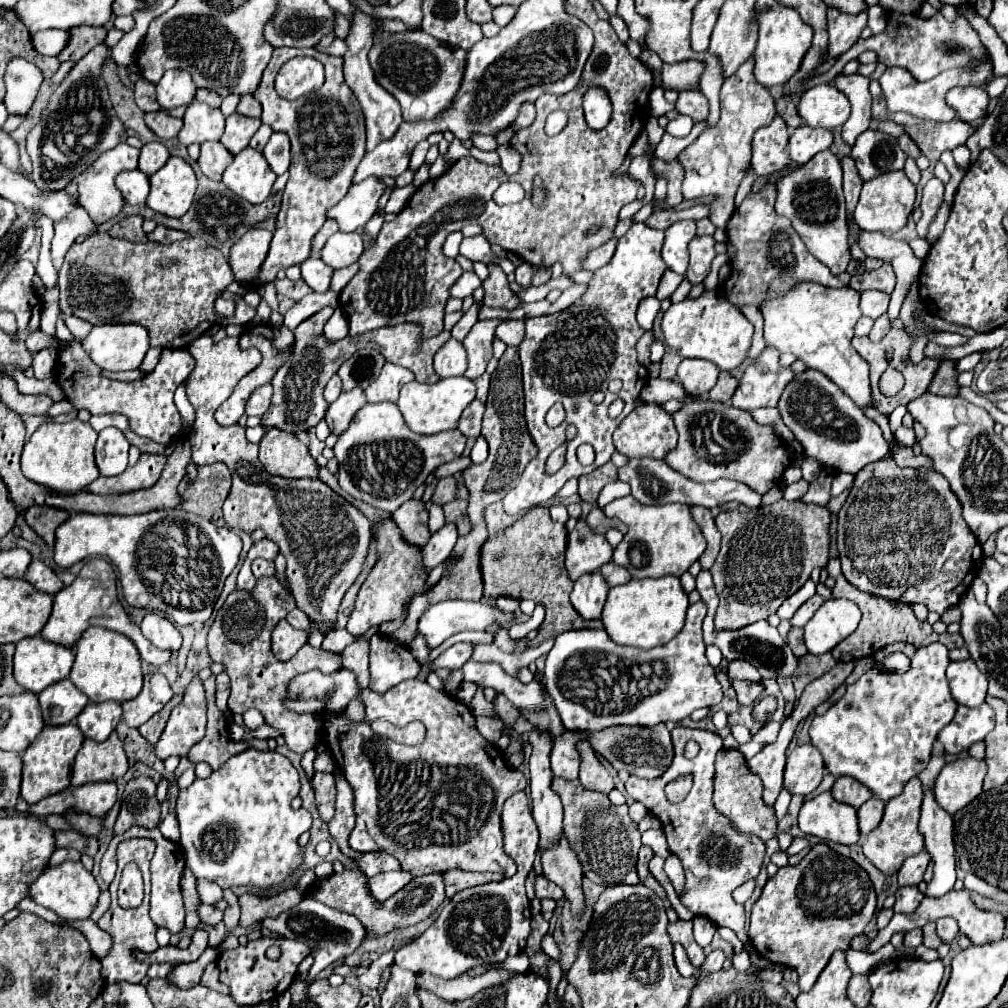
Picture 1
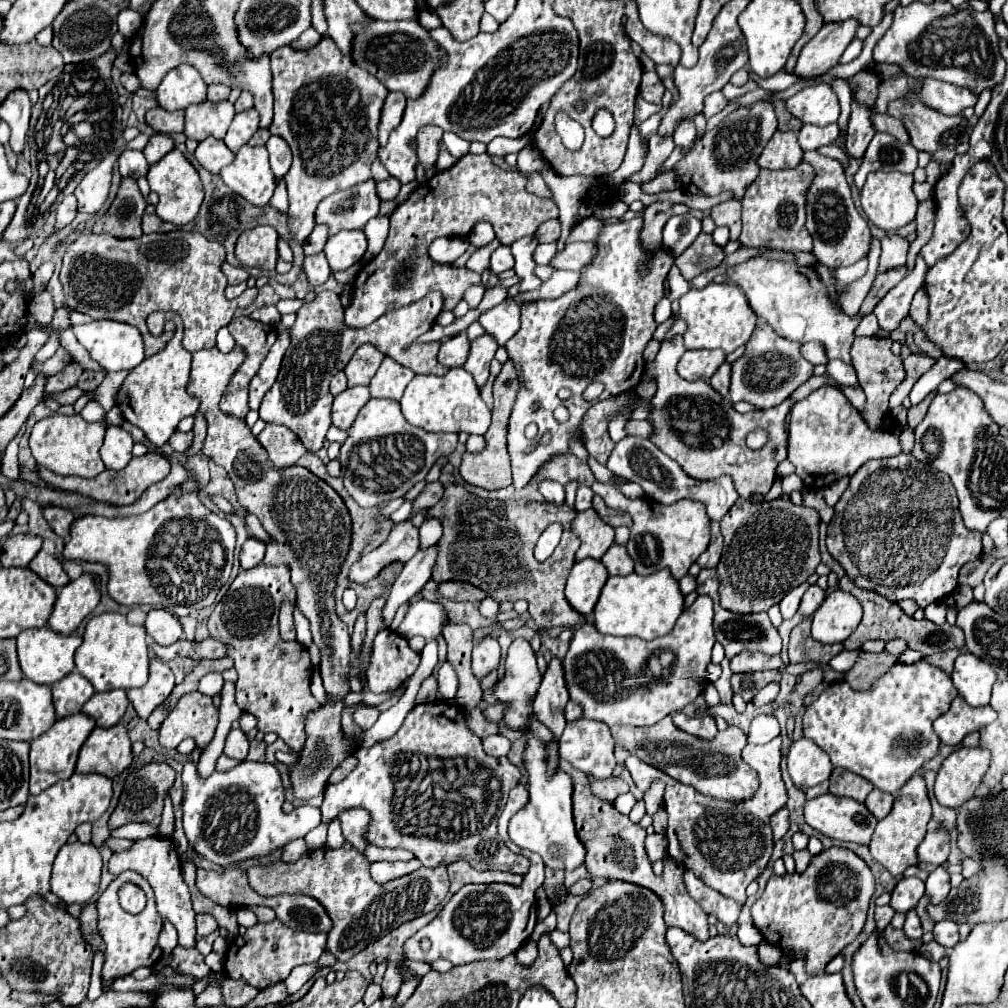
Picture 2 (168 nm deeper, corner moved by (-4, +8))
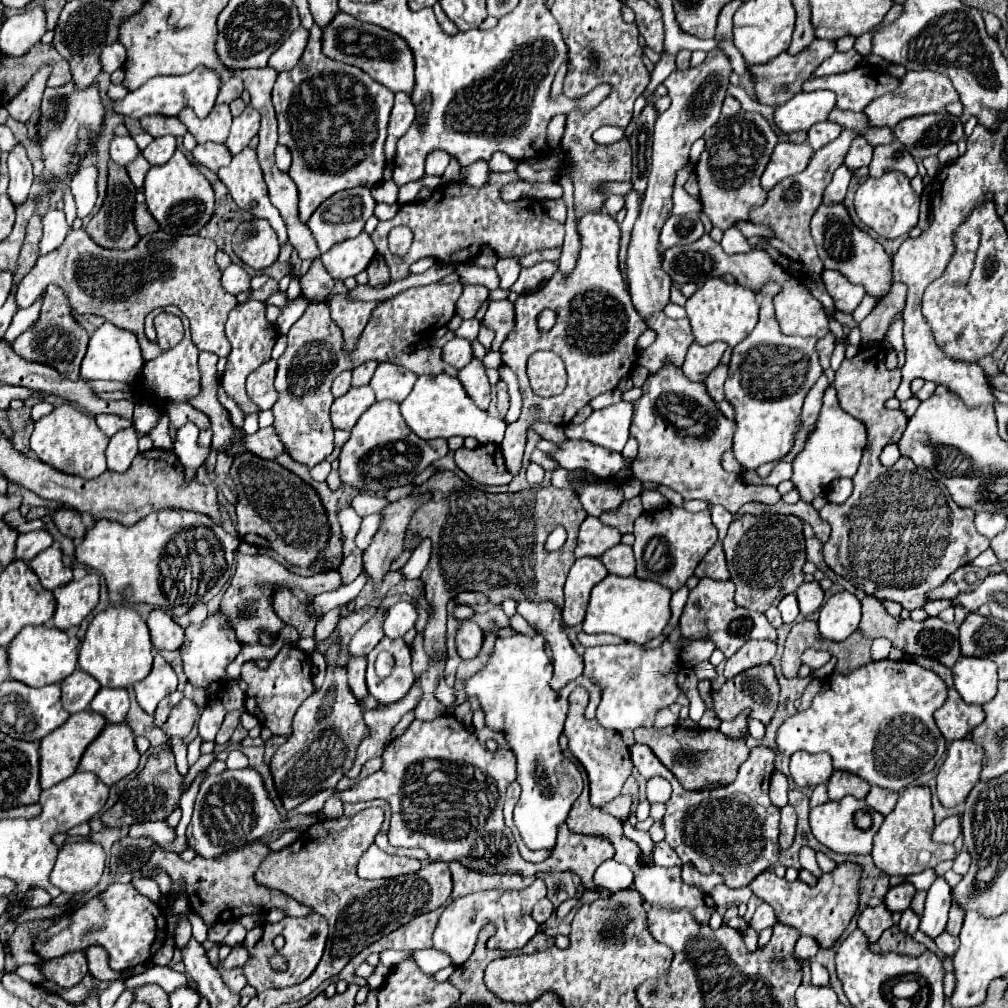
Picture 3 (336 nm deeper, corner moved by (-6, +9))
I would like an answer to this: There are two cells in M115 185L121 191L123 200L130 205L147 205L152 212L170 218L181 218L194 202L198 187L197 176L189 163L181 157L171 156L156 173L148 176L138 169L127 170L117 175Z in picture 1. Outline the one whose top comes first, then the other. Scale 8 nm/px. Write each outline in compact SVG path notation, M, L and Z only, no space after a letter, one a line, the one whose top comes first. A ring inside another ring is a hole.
M171 156L161 169L149 176L149 180L150 192L145 205L150 207L152 212L170 218L181 218L189 211L198 187L197 176L189 163L181 157Z
M139 168L119 173L115 185L121 191L123 200L130 205L144 205L149 196L149 176L139 171Z

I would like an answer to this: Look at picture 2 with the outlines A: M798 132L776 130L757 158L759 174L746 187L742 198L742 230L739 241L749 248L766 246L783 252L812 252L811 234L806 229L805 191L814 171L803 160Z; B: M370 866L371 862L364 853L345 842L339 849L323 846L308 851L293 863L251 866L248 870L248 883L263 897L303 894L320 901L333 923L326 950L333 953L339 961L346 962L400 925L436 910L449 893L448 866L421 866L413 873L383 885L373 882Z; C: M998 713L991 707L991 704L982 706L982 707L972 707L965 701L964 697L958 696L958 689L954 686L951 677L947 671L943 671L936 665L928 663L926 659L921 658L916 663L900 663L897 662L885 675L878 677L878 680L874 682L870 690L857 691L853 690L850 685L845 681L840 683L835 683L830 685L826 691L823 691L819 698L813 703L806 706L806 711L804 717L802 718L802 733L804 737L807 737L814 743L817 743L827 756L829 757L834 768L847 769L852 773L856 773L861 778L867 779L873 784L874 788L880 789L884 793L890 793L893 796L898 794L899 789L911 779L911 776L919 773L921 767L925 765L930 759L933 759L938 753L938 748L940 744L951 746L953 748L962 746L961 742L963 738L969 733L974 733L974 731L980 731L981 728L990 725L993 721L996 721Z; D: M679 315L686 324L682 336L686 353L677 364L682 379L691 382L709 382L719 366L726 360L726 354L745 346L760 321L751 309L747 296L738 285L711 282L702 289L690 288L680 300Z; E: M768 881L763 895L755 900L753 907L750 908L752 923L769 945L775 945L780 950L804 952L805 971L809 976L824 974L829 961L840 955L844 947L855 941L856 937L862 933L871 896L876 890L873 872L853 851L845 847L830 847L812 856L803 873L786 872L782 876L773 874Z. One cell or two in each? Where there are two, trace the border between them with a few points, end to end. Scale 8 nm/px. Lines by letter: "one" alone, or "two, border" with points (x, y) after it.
A: two, border (802, 160), (794, 167), (779, 169), (760, 168)
B: one
C: two, border (957, 696), (952, 700), (949, 708), (932, 723), (933, 730), (938, 736), (940, 743)
D: two, border (686, 350), (721, 348), (726, 353)
E: one

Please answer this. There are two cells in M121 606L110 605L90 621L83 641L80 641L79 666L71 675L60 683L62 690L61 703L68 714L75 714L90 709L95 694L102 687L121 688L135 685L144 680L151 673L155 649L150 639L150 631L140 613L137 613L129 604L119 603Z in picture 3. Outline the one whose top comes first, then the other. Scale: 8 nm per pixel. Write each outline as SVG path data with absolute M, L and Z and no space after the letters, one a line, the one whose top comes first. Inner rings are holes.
M129 604L110 605L90 621L83 641L80 641L79 666L101 684L101 687L121 688L135 685L151 673L155 649L150 631L140 613Z
M80 666L60 683L60 687L61 703L68 714L90 709L95 694L102 688L101 684Z

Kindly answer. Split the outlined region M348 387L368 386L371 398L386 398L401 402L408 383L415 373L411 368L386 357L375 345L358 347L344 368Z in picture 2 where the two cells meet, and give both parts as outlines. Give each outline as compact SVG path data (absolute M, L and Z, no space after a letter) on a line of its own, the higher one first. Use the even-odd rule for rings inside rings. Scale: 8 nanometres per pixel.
M363 344L358 347L350 361L344 368L345 376L348 379L348 387L368 386L371 378L379 370L385 357L381 350L375 345Z
M385 356L379 370L368 385L370 397L401 402L405 388L413 377L415 377L415 373L411 368L406 368Z

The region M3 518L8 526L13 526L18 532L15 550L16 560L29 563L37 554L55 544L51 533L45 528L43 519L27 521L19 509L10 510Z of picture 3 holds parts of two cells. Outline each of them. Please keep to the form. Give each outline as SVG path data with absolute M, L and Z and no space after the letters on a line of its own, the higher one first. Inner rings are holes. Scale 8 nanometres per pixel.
M19 509L10 510L3 518L8 526L13 526L16 529L18 534L45 529L45 522L43 519L40 518L27 521L27 519L21 515Z
M46 528L19 533L16 541L16 560L23 560L23 562L29 563L37 554L44 552L44 550L47 550L47 547L51 547L54 544L55 541Z

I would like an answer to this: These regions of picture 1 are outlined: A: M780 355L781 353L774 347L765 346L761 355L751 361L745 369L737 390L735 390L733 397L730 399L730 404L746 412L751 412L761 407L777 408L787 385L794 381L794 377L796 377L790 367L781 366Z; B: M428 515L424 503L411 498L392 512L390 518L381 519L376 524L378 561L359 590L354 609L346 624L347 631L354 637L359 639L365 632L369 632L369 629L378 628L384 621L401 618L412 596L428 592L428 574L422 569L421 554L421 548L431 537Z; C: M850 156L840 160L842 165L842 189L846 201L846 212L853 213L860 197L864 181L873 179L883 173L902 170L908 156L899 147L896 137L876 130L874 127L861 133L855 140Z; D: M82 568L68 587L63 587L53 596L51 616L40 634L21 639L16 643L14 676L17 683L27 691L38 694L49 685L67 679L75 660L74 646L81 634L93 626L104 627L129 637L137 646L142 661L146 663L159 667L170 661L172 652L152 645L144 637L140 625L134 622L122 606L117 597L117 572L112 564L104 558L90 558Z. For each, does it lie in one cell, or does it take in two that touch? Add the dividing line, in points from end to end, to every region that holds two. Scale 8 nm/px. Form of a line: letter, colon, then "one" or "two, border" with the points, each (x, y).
A: one
B: two, border (391, 517), (401, 538), (406, 543), (420, 548)
C: two, border (850, 155), (857, 175), (863, 181)
D: two, border (39, 634), (50, 642), (56, 642), (73, 648)

